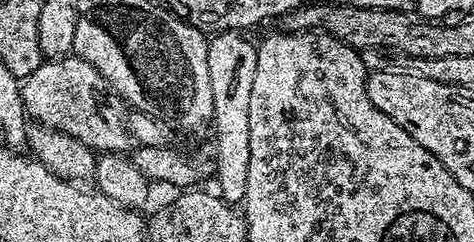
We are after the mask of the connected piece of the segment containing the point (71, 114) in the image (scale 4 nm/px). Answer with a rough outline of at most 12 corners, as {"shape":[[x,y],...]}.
{"shape":[[92,63],[21,78],[31,122],[99,154],[135,148],[126,102]]}

